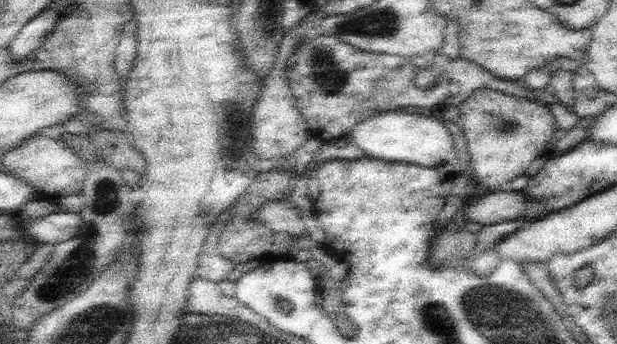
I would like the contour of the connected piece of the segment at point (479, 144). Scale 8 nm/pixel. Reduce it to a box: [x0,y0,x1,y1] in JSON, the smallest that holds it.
[457,87,560,192]

